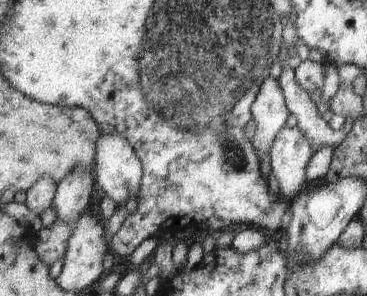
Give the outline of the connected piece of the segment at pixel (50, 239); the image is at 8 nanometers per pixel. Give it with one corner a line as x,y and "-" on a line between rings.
56,220
50,228
37,231
34,250
44,265
52,265
56,261
64,261
65,248
68,247
72,227

